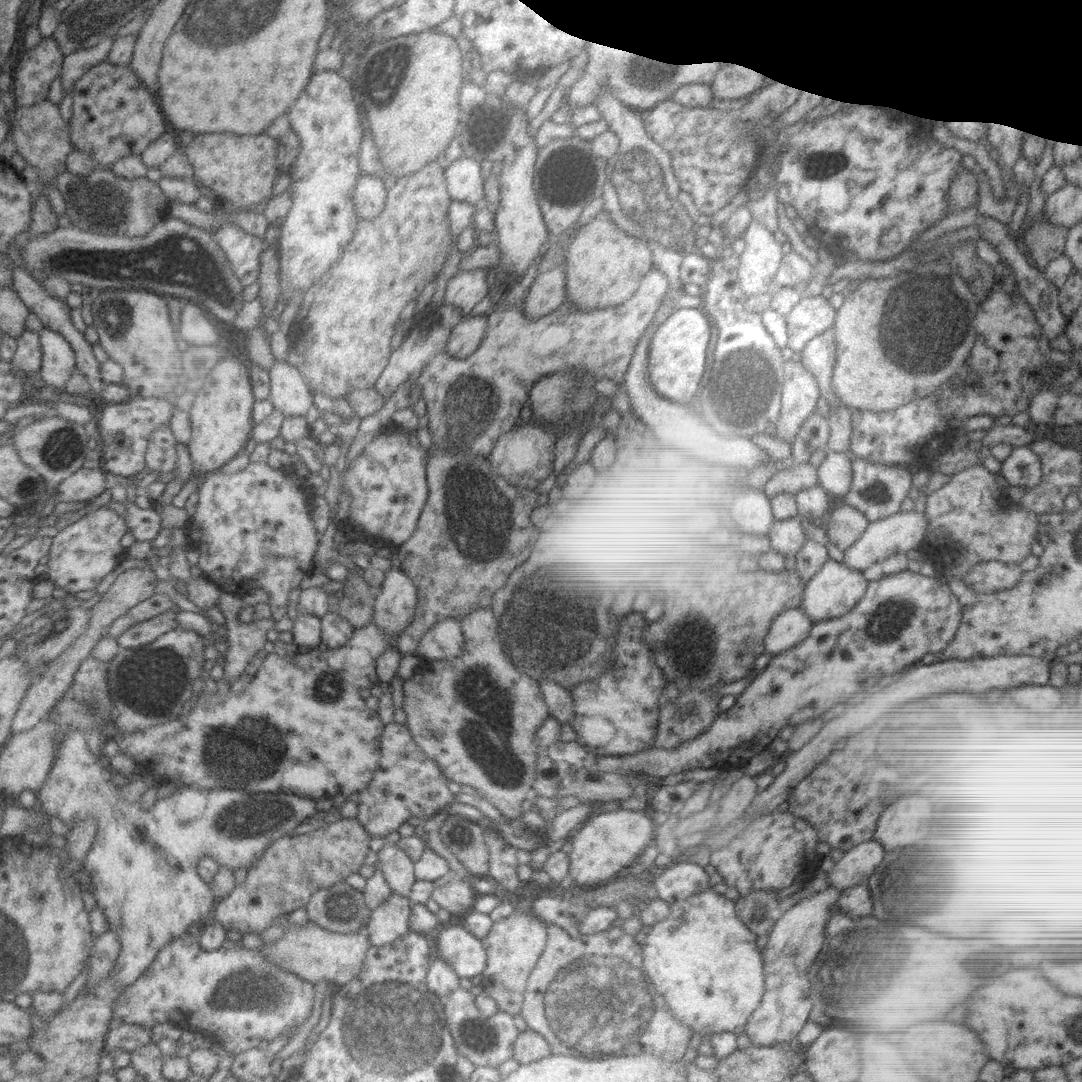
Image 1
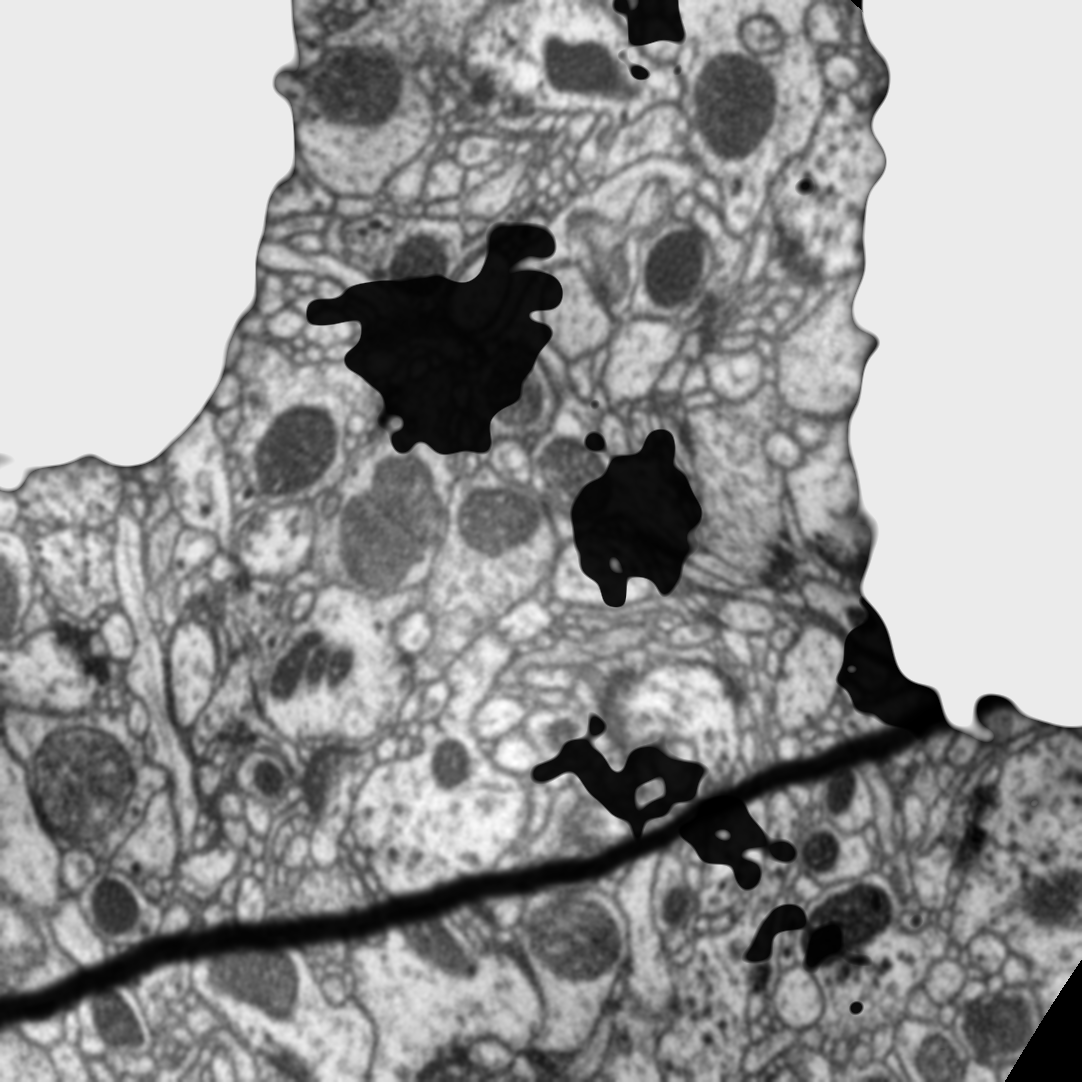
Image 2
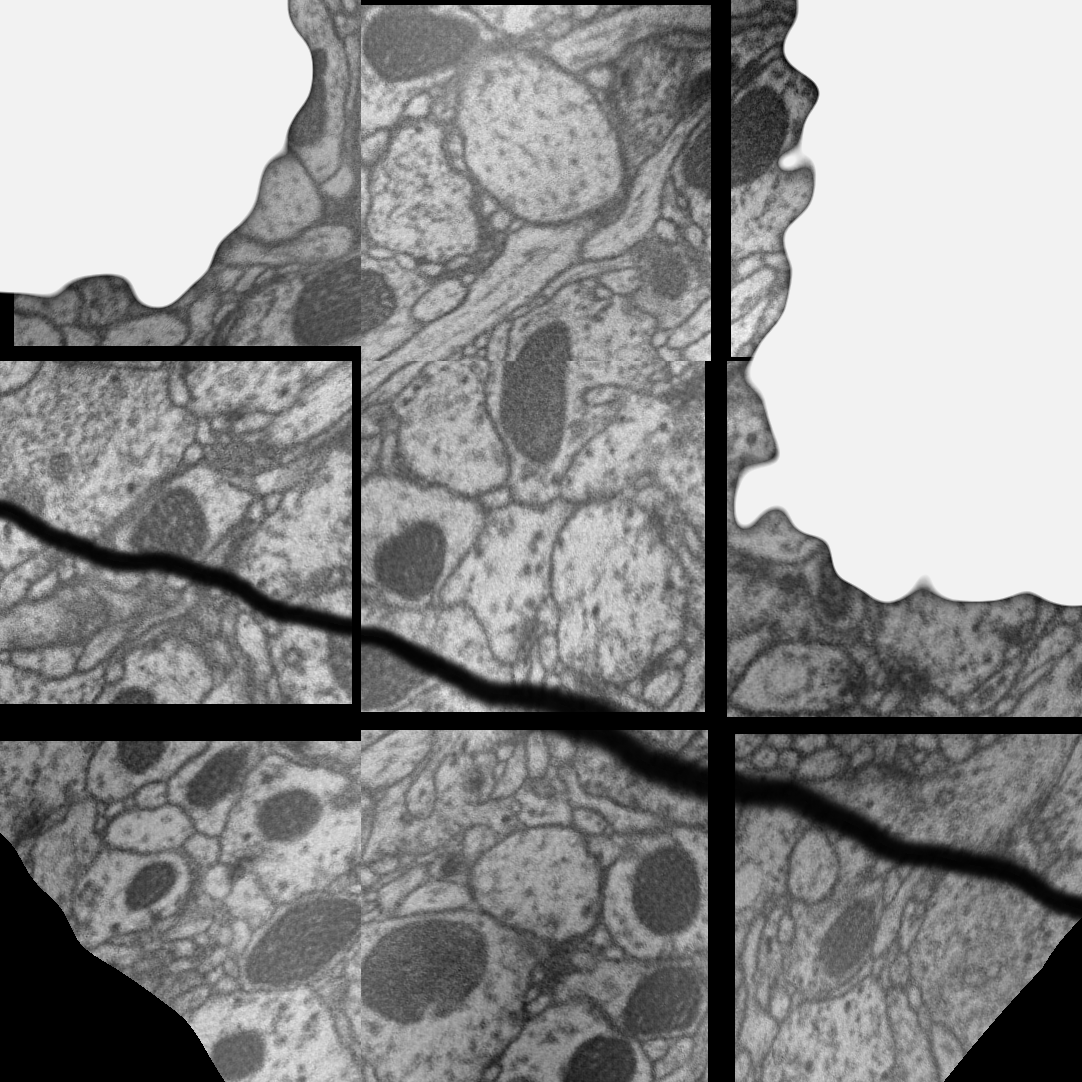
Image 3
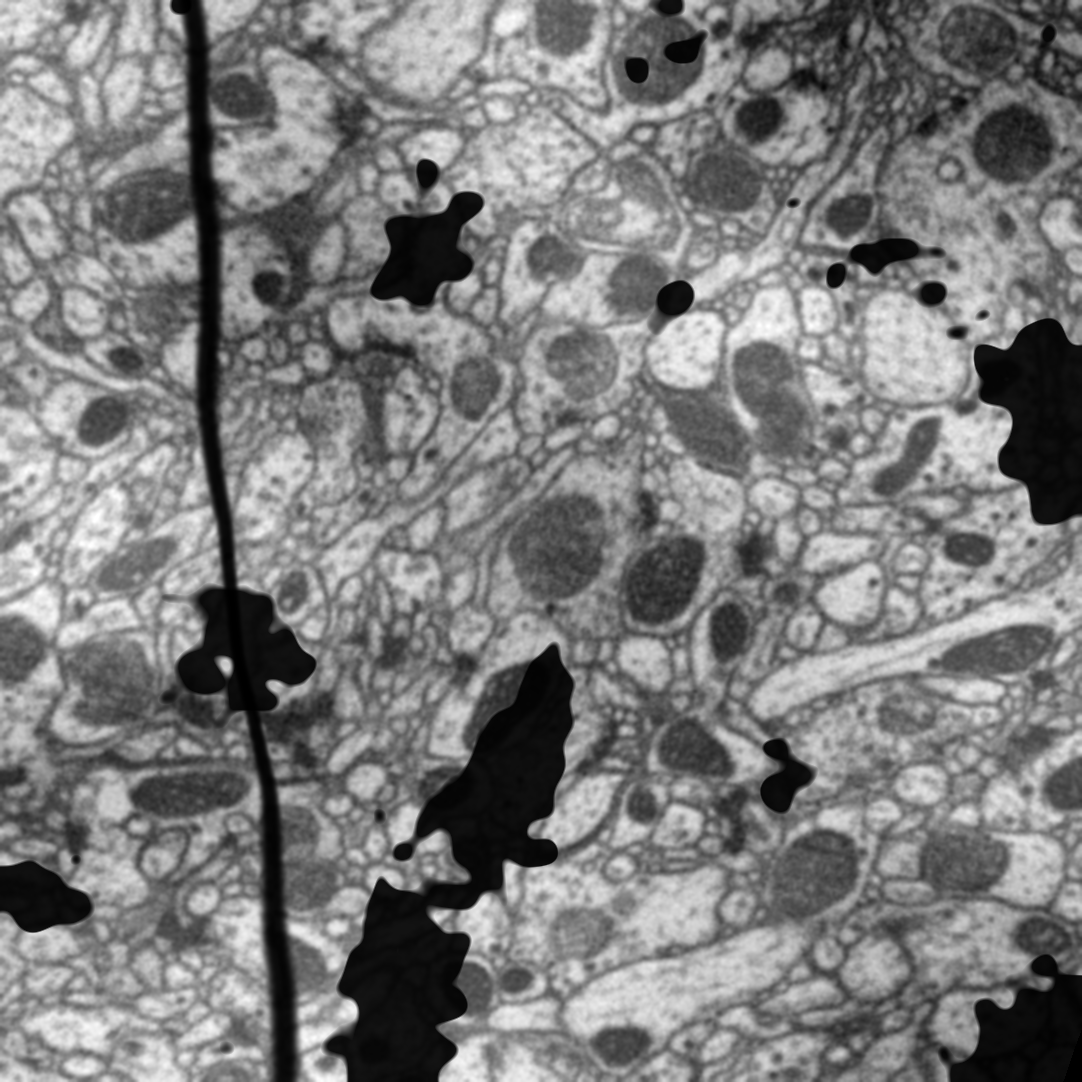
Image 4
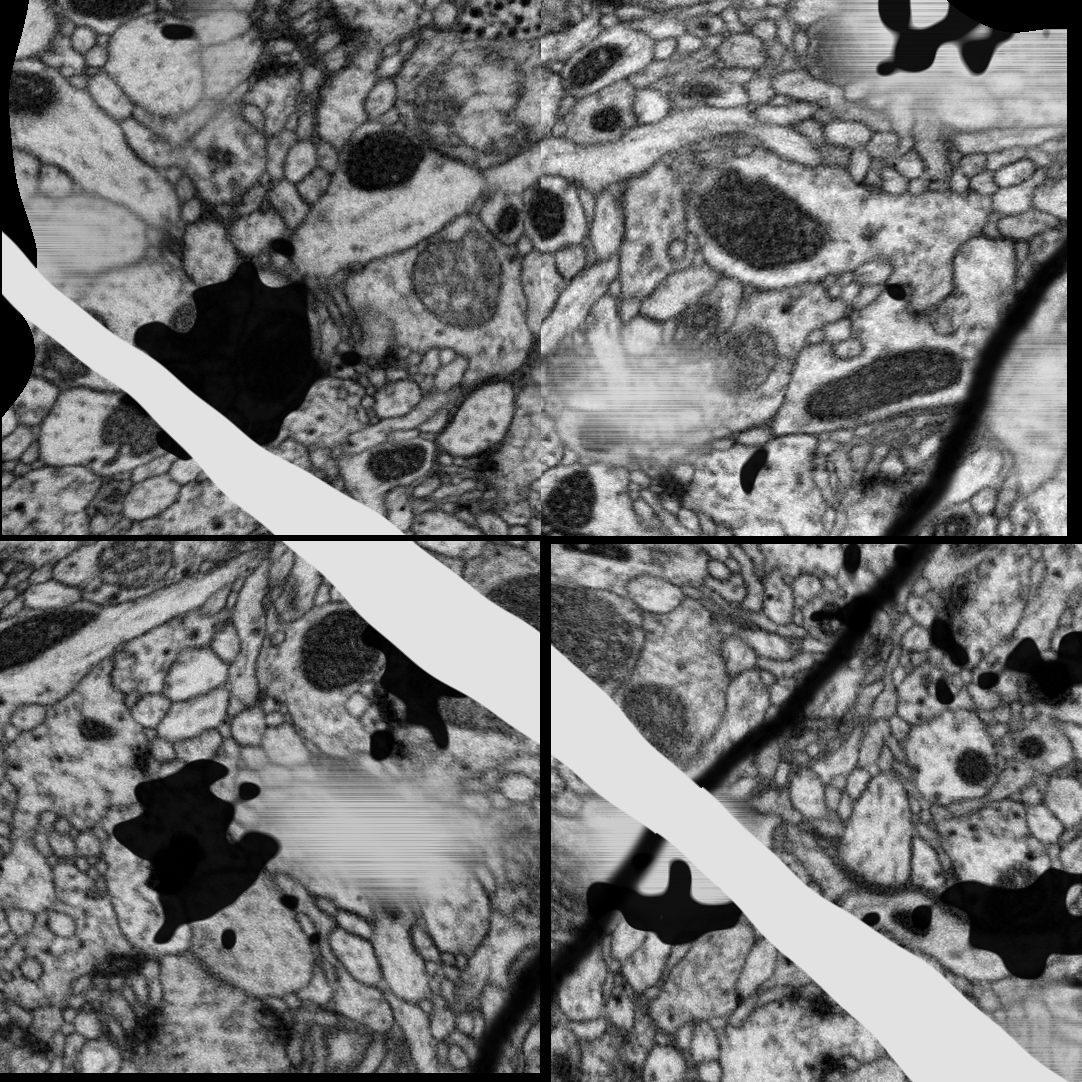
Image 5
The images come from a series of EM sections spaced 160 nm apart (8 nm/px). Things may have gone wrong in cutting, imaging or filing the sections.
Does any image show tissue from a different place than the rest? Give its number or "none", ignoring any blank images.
3

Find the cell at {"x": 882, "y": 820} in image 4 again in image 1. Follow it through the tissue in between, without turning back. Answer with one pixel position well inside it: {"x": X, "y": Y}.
{"x": 854, "y": 866}

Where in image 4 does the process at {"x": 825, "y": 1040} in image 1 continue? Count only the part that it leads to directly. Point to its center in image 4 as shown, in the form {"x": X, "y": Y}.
{"x": 877, "y": 964}

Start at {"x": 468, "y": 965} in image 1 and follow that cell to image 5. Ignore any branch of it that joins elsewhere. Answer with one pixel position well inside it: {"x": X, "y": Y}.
{"x": 602, "y": 330}

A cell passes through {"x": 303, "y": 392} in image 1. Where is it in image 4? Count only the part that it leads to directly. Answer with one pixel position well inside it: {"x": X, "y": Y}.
{"x": 318, "y": 358}

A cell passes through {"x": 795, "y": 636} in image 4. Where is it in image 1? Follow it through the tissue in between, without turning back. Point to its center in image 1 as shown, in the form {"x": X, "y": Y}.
{"x": 786, "y": 629}

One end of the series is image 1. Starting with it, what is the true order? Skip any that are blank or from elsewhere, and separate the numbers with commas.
1, 2, 5, 4

